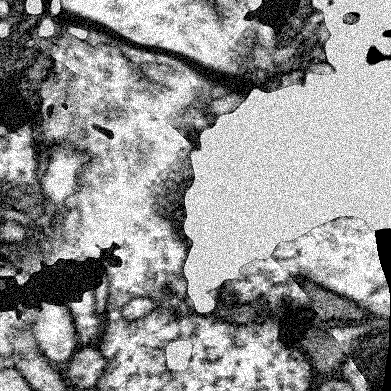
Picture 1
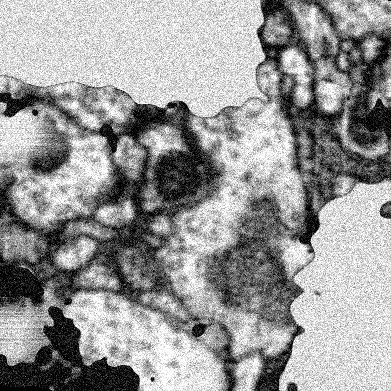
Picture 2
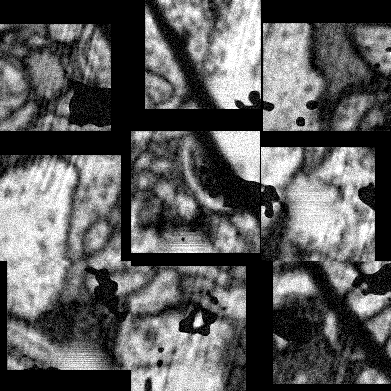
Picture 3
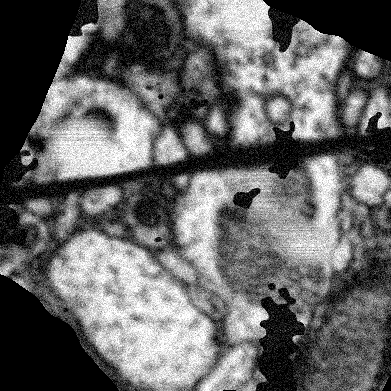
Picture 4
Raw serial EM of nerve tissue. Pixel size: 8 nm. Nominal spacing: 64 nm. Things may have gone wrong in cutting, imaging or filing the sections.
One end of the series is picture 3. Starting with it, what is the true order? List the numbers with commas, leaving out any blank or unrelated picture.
3, 1, 2, 4

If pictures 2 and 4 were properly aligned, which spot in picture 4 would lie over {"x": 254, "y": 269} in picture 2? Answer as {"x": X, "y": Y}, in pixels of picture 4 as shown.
{"x": 271, "y": 252}

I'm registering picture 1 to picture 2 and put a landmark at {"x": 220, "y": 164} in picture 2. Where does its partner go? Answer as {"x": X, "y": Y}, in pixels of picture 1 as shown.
{"x": 154, "y": 208}

